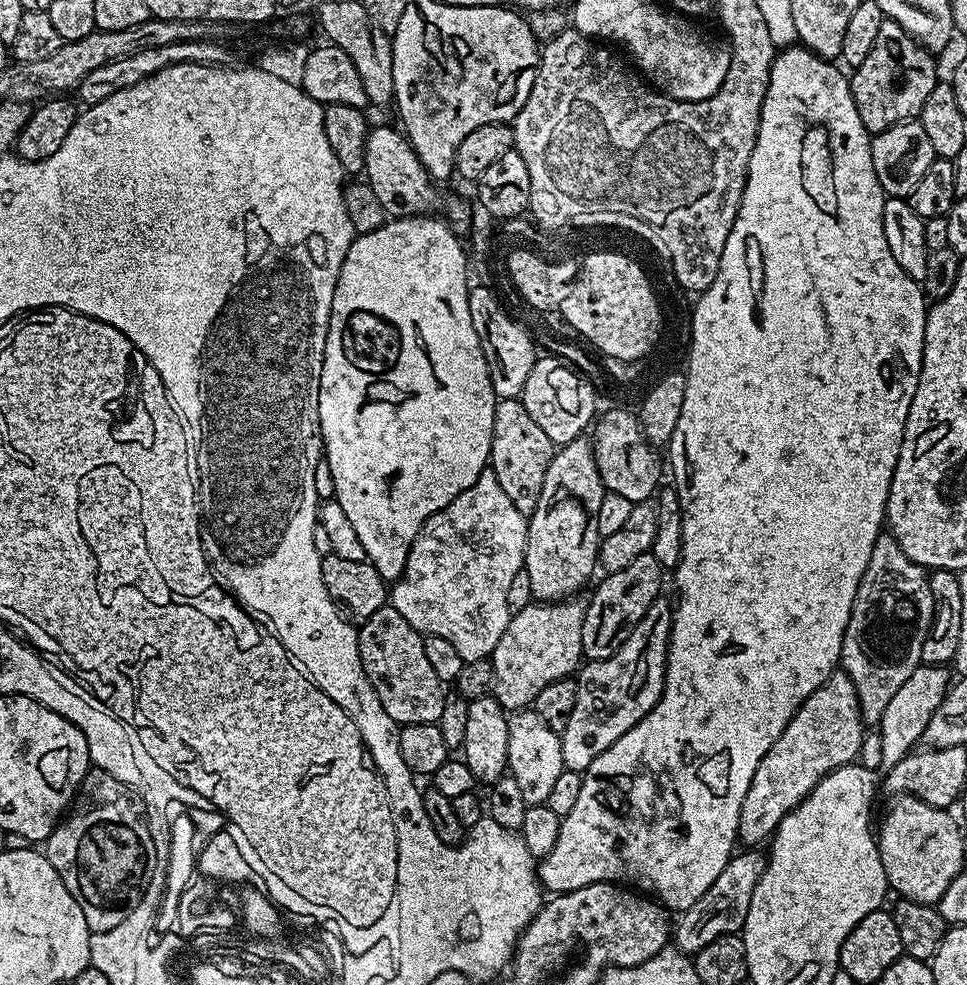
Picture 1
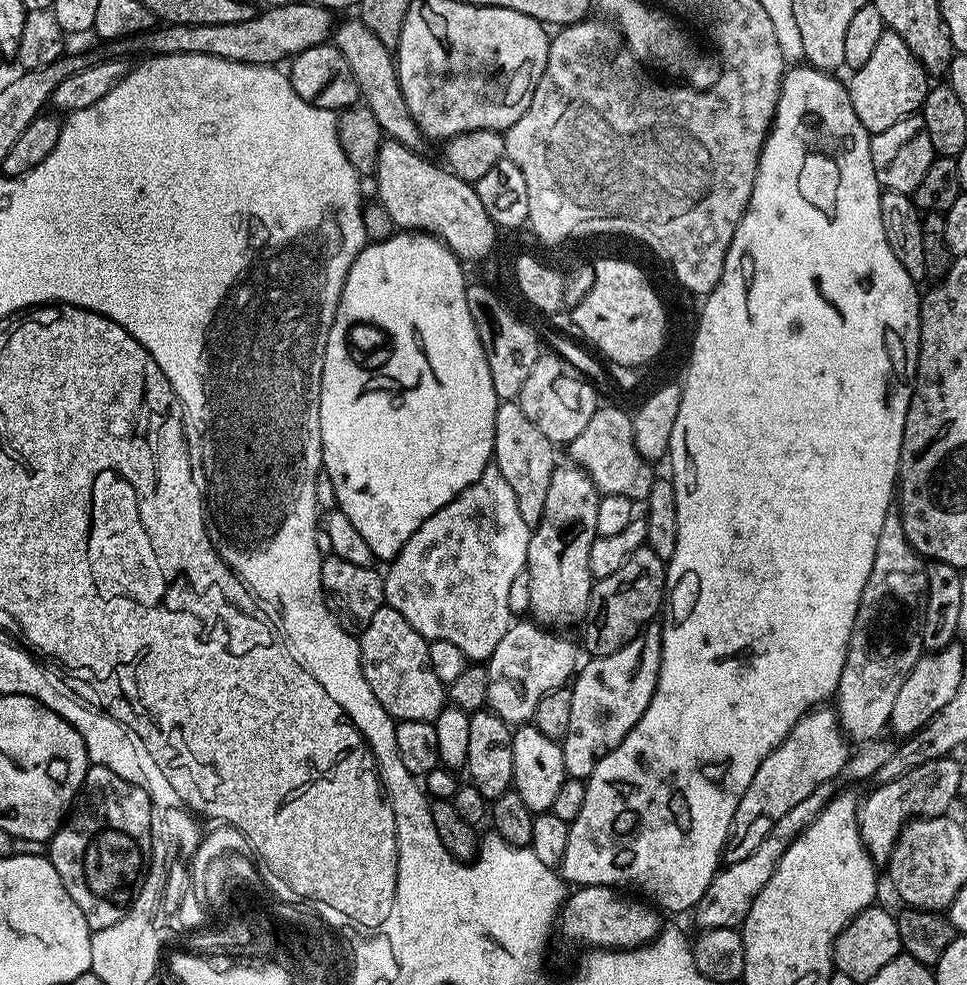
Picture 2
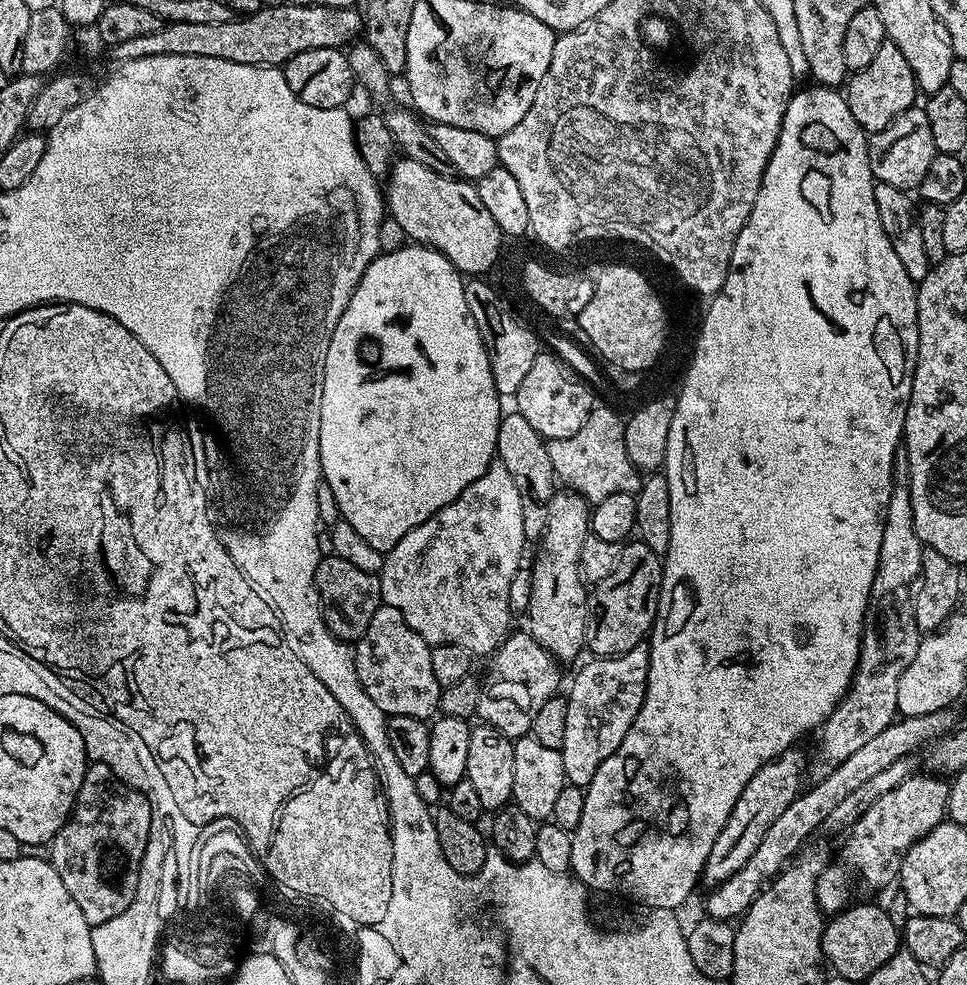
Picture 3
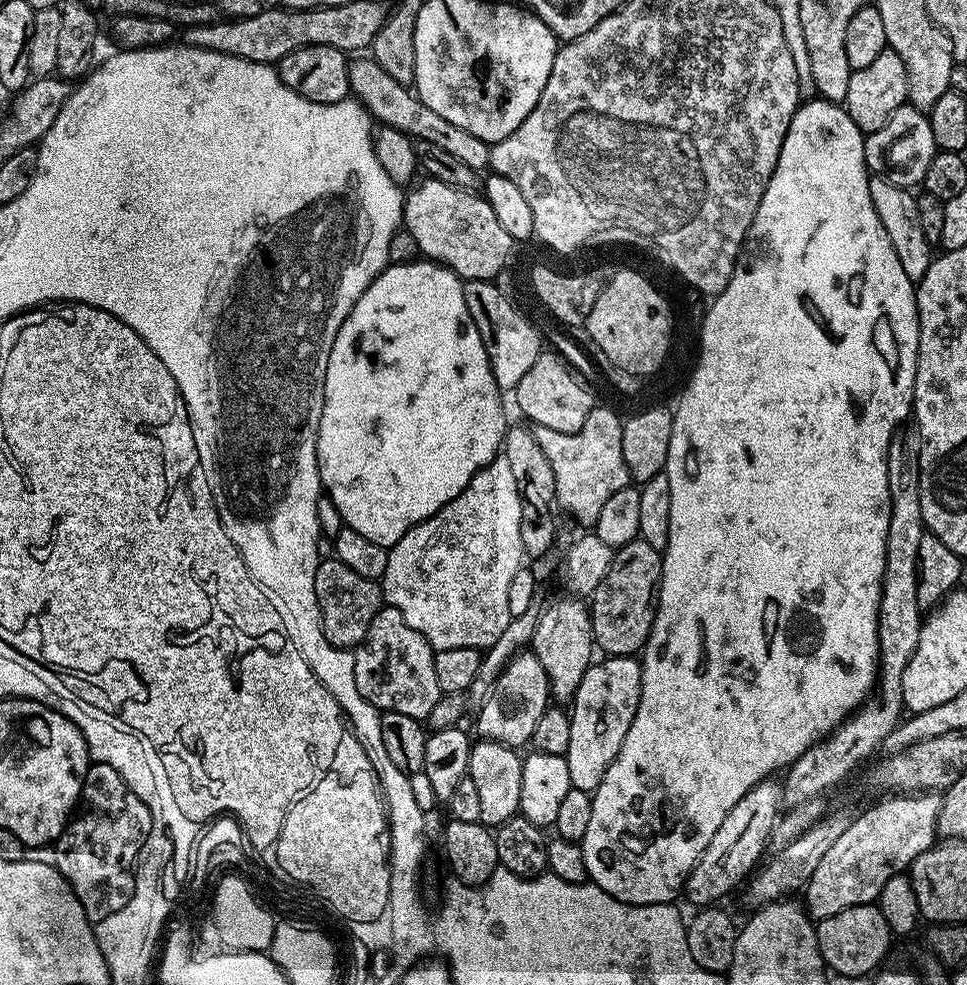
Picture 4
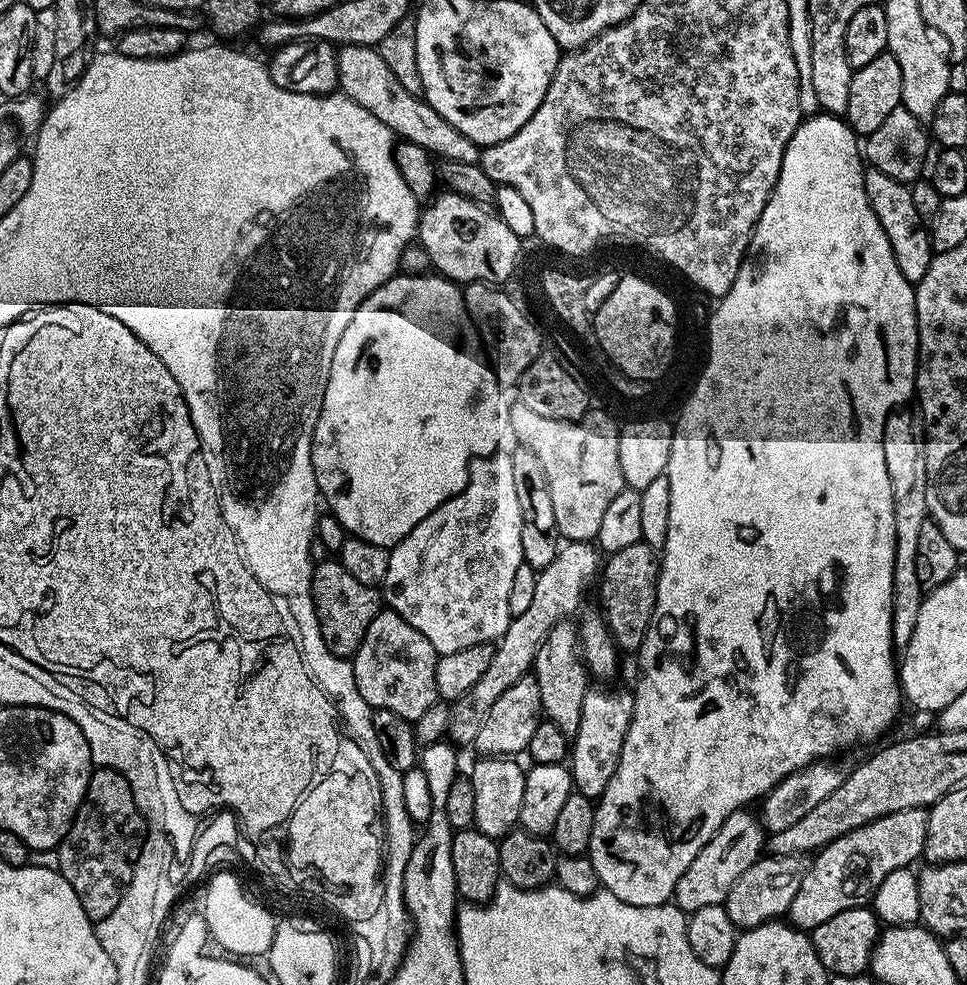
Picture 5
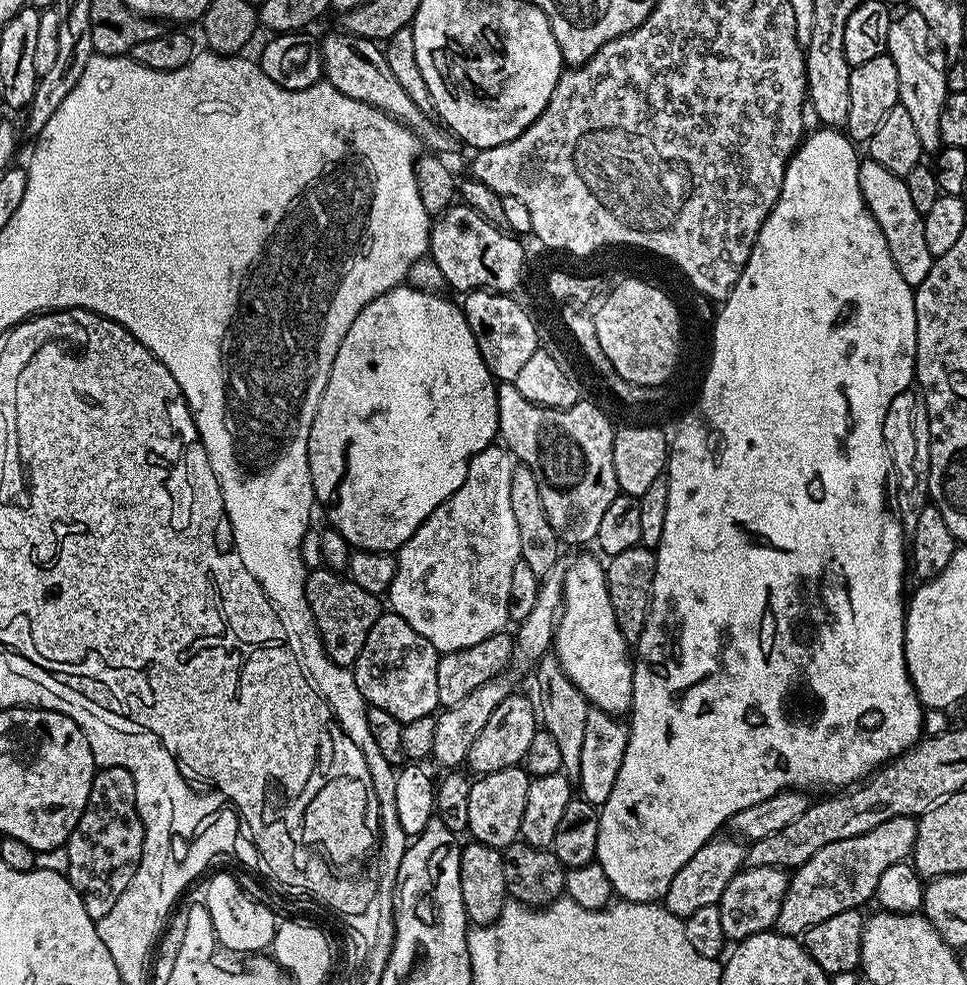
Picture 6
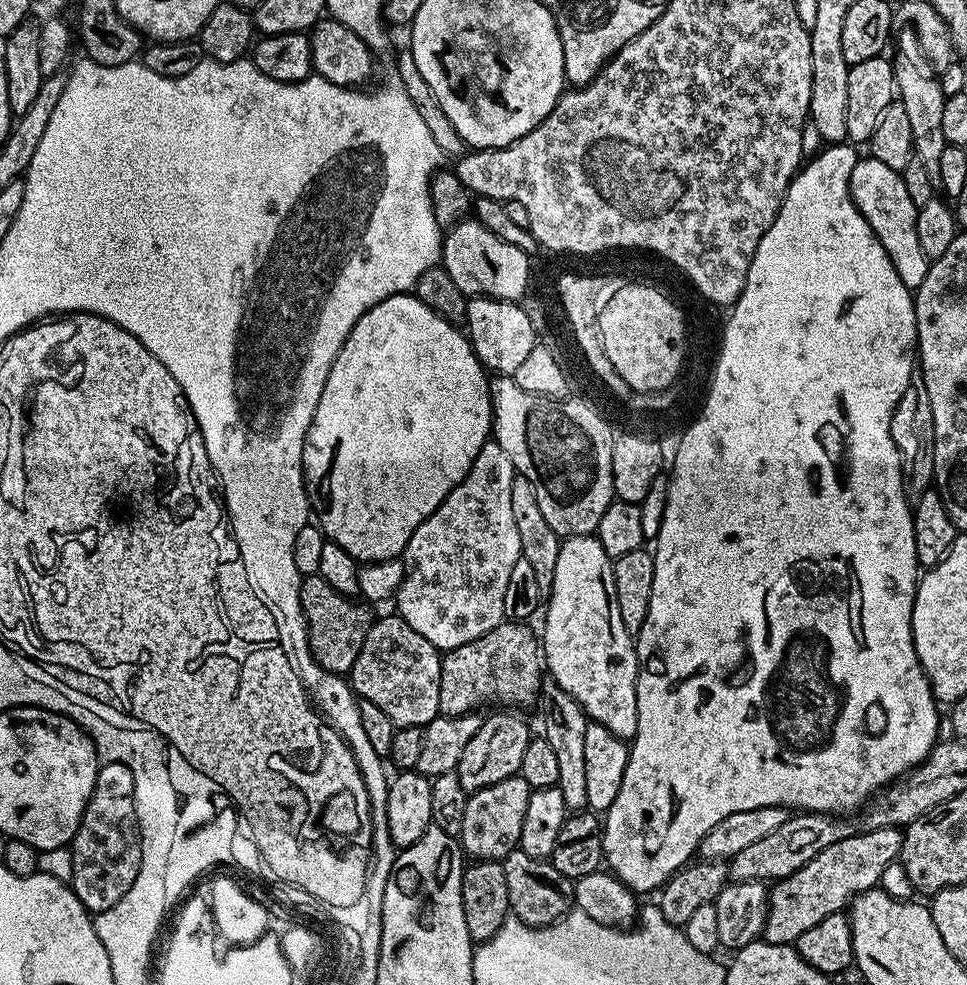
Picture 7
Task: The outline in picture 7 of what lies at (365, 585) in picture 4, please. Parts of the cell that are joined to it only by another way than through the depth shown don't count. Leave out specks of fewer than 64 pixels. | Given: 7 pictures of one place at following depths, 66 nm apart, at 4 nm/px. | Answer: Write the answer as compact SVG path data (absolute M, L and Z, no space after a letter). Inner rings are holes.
M319 574L305 575L301 579L300 597L308 627L308 649L314 662L318 662L322 670L330 670L339 676L351 673L354 662L358 662L358 654L362 654L362 642L366 642L366 634L370 634L372 629L373 609L359 599L343 596Z

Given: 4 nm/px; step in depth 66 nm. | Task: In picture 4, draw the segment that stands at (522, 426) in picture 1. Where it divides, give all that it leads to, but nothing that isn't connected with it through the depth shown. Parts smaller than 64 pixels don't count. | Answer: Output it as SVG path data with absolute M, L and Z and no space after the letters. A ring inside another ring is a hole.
M509 427L505 431L502 455L506 462L510 462L510 471L514 473L514 483L518 486L518 498L522 502L522 546L525 553L532 557L546 555L556 538L556 520L552 517L556 483L554 470L550 470L550 461L546 459L546 454L542 454L542 446L538 446L535 431L528 428Z

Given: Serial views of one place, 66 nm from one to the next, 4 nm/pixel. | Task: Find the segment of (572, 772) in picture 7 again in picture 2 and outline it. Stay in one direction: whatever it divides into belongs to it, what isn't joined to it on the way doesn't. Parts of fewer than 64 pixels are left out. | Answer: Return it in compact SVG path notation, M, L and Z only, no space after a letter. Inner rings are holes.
M557 466L550 478L550 490L546 494L546 507L542 518L532 528L532 537L528 543L528 562L526 571L530 574L530 616L541 626L551 626L564 630L567 624L579 625L588 612L588 603L594 577L590 570L590 546L596 541L598 526L598 502L601 493L597 492L594 482L583 468L575 466Z

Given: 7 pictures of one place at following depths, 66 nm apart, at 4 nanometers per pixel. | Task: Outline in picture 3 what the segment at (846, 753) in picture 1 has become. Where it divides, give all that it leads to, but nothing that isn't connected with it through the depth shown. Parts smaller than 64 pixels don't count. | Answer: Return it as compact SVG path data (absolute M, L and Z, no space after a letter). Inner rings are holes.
M793 746L783 752L781 756L775 756L768 764L763 764L746 782L746 790L734 802L734 810L730 810L730 818L726 818L726 826L714 838L714 850L710 850L710 858L706 858L702 884L705 889L711 890L726 882L728 878L741 870L749 861L754 850L761 845L762 838L766 835L766 830L773 825L774 820L778 818L790 802L800 795L802 783L806 776L806 756L800 753L799 747Z

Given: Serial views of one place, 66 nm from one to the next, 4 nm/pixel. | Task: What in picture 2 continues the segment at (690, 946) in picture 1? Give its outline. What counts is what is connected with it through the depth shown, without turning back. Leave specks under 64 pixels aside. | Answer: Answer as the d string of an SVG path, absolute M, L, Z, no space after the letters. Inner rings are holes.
M831 783L818 786L810 794L810 798L802 798L802 802L798 802L798 806L787 811L771 827L769 834L766 834L766 838L762 840L757 849L752 850L741 861L727 864L717 871L710 886L707 887L705 894L696 903L692 912L692 918L695 918L699 929L736 928L743 923L749 914L754 898L761 893L762 887L766 886L771 874L774 874L774 870L777 868L782 854L789 848L790 842L794 842L796 835L802 830L806 830L806 826L810 826L810 822L814 822L816 815L832 799L834 795L832 787Z

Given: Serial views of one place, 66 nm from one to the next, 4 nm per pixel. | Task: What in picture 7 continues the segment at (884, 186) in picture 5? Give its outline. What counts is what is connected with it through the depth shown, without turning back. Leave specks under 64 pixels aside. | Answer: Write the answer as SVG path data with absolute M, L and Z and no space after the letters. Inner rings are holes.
M871 158L857 159L854 170L850 174L850 194L852 201L858 206L862 218L866 218L866 222L870 222L870 230L874 230L874 234L882 242L882 250L886 250L890 262L894 262L894 270L898 270L898 278L902 278L902 282L907 288L913 290L922 286L922 281L926 279L928 273L930 261L926 258L926 254L922 254L922 245L918 242L917 209L914 202L910 202L910 194L906 190L903 175L890 170L890 166L886 166L883 162Z

